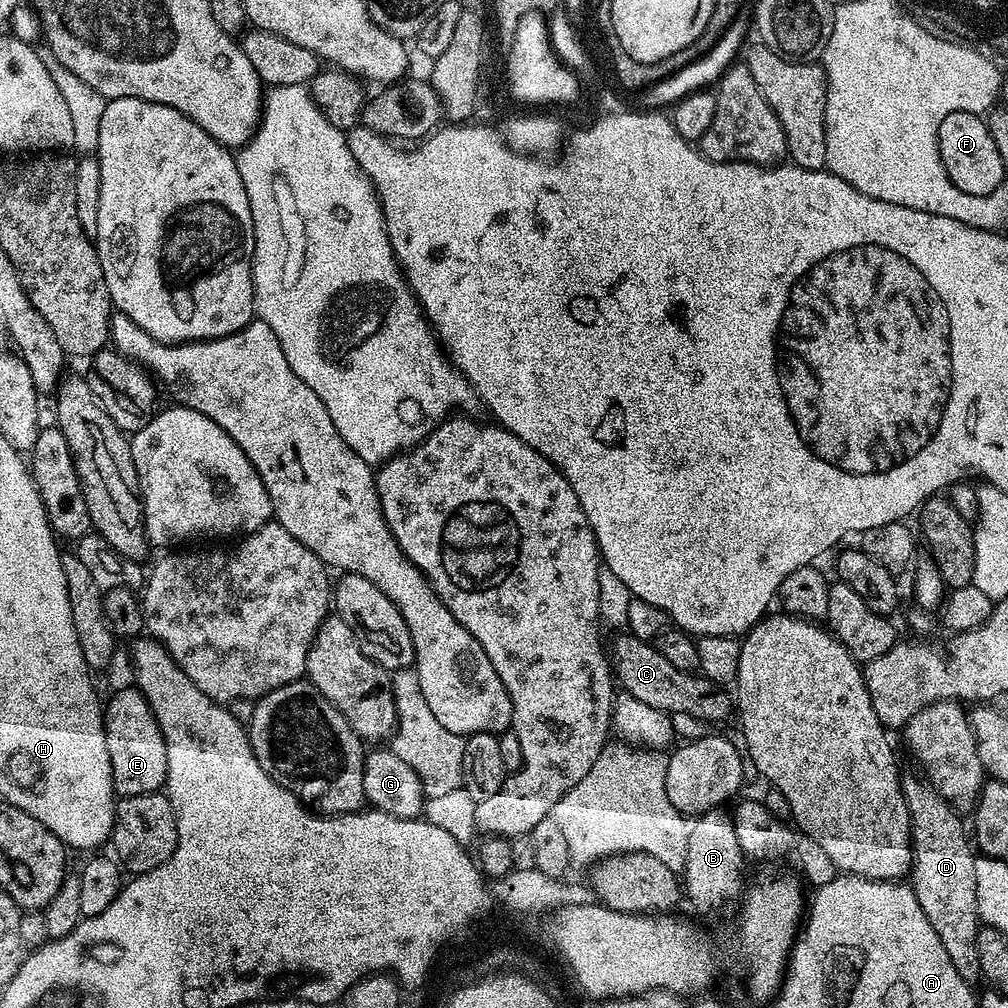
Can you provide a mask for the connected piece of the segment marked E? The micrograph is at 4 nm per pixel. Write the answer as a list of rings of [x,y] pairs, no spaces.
[[[135,686],[120,688],[109,700],[106,700],[104,733],[106,734],[106,750],[110,750],[112,786],[117,797],[150,794],[159,792],[165,787],[168,778],[166,742],[139,688]]]

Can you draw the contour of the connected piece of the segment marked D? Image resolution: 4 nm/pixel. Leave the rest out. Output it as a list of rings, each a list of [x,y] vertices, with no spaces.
[[[905,775],[902,787],[912,815],[912,893],[918,898],[918,906],[922,906],[922,914],[926,914],[926,922],[930,922],[934,934],[942,938],[942,946],[946,946],[946,955],[954,962],[954,970],[962,974],[967,984],[975,985],[981,979],[978,934],[982,927],[974,878],[977,853],[970,843],[965,821],[964,824],[960,821],[963,819],[952,805],[937,794],[923,775]]]

